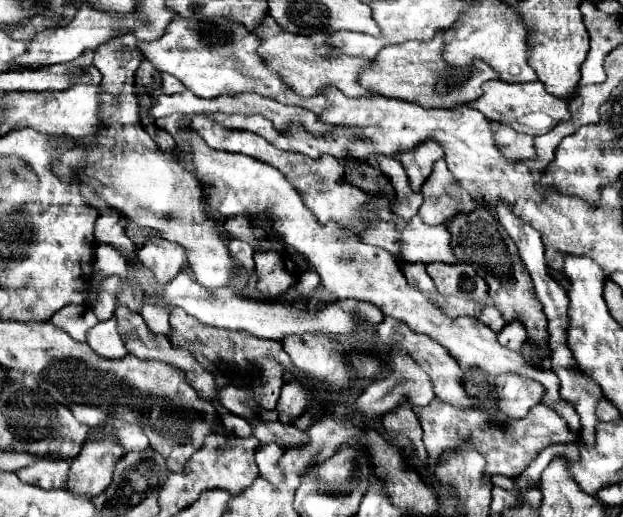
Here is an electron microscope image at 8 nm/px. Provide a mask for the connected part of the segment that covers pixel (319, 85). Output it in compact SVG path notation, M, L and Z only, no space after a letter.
M269 16L265 24L261 24L259 30L253 30L253 34L261 36L261 56L269 60L269 66L281 74L281 78L301 96L319 96L323 90L337 88L349 98L367 98L367 96L381 96L381 92L369 90L359 84L359 76L363 70L371 68L373 62L363 56L349 56L349 54L331 54L321 56L315 50L319 50L325 44L325 32L317 32L317 36L297 36L291 32L281 30L281 26Z

